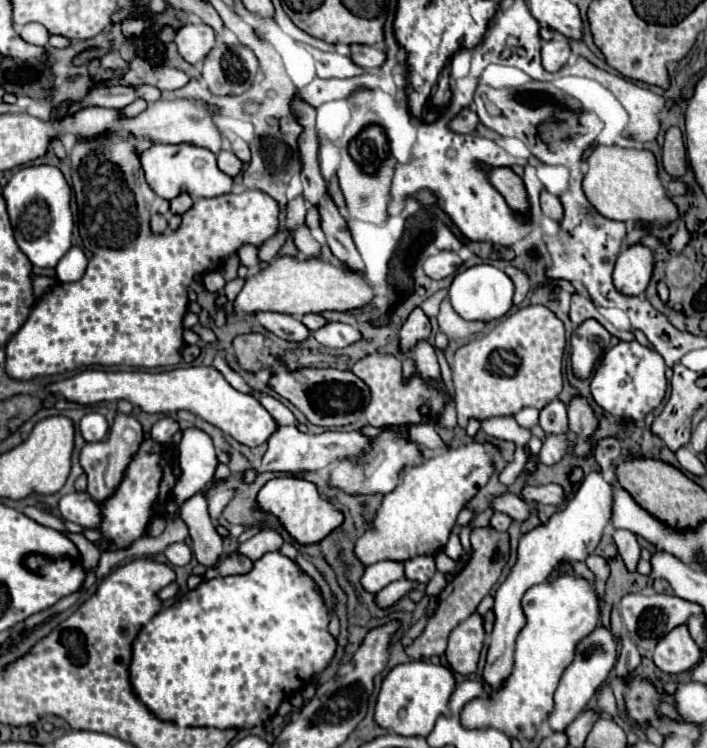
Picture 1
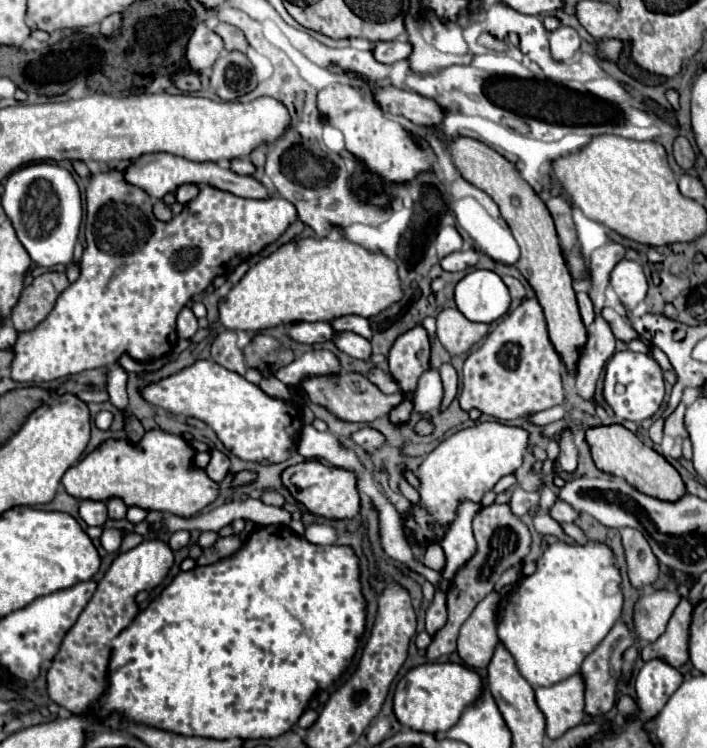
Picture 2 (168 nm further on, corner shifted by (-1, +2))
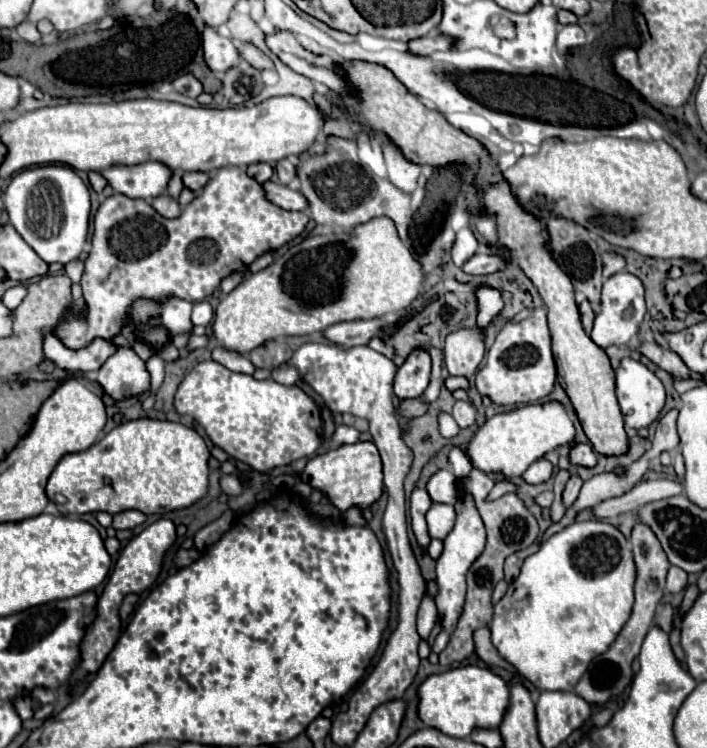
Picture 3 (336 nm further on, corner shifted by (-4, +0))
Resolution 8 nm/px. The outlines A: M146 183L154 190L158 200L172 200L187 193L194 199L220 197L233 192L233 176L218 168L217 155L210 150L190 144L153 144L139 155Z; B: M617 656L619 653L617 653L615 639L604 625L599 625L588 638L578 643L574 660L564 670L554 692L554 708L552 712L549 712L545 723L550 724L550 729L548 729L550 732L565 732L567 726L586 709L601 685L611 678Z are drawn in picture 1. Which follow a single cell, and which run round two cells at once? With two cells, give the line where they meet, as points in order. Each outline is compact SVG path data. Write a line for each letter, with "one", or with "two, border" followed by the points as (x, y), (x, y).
A: one
B: one

